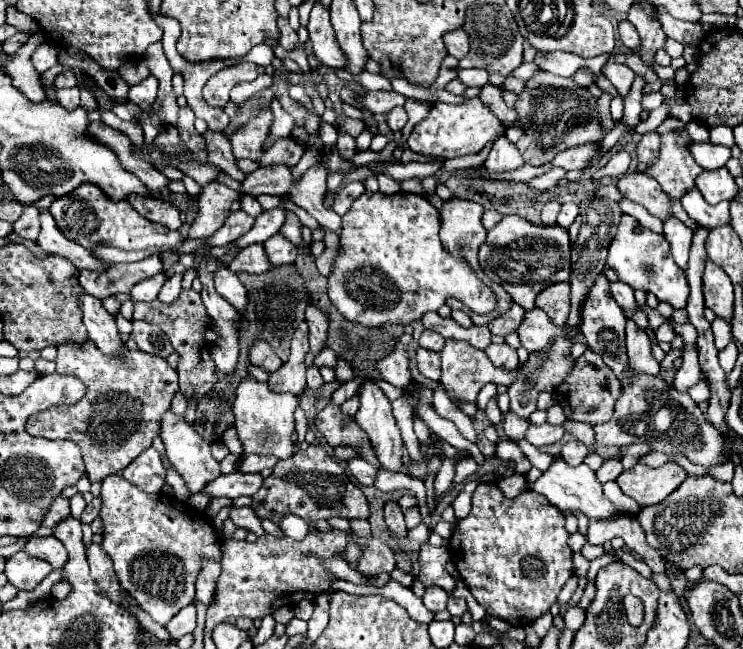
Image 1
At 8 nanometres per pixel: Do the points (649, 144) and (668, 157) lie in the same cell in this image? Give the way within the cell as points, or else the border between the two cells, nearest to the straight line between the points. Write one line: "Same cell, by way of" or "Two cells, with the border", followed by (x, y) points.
Two cells, with the border (646, 172), (647, 168), (651, 166), (651, 164), (655, 162), (655, 160), (658, 158), (662, 137)

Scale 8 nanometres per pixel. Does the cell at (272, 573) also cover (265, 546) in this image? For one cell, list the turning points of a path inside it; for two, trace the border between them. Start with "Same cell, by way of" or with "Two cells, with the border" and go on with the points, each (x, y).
Same cell, by way of (252, 554)

